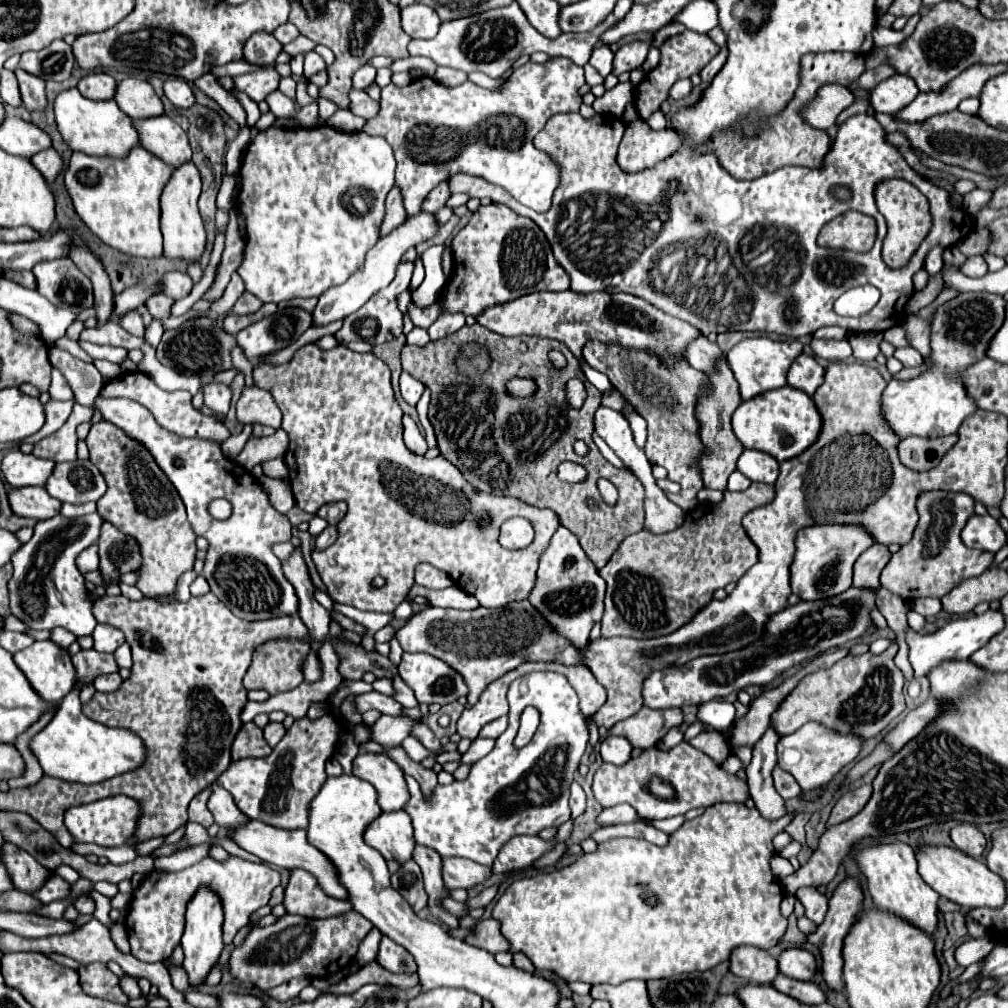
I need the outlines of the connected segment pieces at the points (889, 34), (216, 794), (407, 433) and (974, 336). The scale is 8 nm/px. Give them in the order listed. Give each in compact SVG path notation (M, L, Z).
M919 14L913 15L902 31L894 31L893 29L877 26L872 32L875 46L883 47L902 43L913 33L919 20Z
M218 783L212 785L212 793L210 793L210 799L208 799L208 809L214 817L214 821L220 825L220 827L238 827L238 825L244 825L248 819L242 815L242 811L236 807L232 795L220 787Z
M404 415L402 423L404 423L404 443L406 443L406 447L410 451L418 453L418 455L424 455L428 451L428 443L426 443L424 435L420 433L420 429L416 427L416 423L408 415Z
M960 293L958 297L936 309L932 321L934 367L910 381L892 379L880 399L884 421L896 437L906 439L910 435L916 435L934 439L952 435L958 431L960 423L978 409L968 399L958 373L978 359L984 359L990 339L1004 323L1004 307L1006 301L994 293Z

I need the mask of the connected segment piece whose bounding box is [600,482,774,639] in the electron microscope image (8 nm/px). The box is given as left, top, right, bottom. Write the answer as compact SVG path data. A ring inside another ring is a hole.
M752 482L746 491L725 491L723 500L718 504L703 504L692 509L684 523L656 539L624 539L616 551L616 563L620 561L626 571L600 571L600 577L606 581L606 599L602 615L602 637L634 637L650 639L674 633L686 625L704 605L710 603L716 589L724 589L728 583L736 583L752 565L758 563L758 547L750 541L744 527L740 525L742 517L752 511L752 507L766 505L774 497L774 487L765 483Z

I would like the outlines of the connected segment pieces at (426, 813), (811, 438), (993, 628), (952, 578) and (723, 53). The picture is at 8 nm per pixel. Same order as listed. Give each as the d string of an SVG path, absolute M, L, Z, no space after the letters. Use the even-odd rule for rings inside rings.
M530 673L516 681L512 681L508 691L508 703L510 703L510 725L508 729L496 739L494 749L480 761L476 761L470 767L470 773L464 781L454 781L450 785L438 785L432 793L432 803L426 803L422 797L422 791L418 783L406 775L406 785L410 799L404 805L404 811L412 817L414 827L414 839L420 845L436 849L442 857L456 855L456 857L482 857L482 865L490 867L498 855L498 851L504 847L504 843L516 835L538 835L546 827L560 827L570 819L570 785L574 781L574 771L580 765L580 759L588 745L588 727L586 717L578 709L578 695L570 687L564 675L558 673ZM526 707L536 707L540 711L540 725L532 737L532 741L522 747L514 749L512 741L518 733L520 715Z
M784 385L782 389L756 395L756 399L742 401L732 415L732 427L746 449L758 449L770 453L778 461L786 461L800 455L816 441L820 435L822 419L814 401L804 391Z
M988 609L982 615L970 615L970 617L960 617L950 621L948 625L944 625L942 629L938 629L932 635L922 635L912 631L910 627L906 629L906 643L910 647L908 651L908 659L912 663L914 669L914 677L924 677L932 667L936 667L942 661L948 659L968 659L972 653L976 653L980 647L984 647L994 635L1000 633L1000 629L1004 629L1006 621L1000 609Z
M944 491L922 493L918 499L918 513L920 521L912 541L892 555L892 561L884 567L880 577L882 587L900 595L908 603L920 597L940 599L950 593L960 581L982 575L994 561L994 553L964 547L960 539L960 531L974 515L974 501L970 495Z
M722 47L720 49L720 53L702 69L702 73L700 73L700 77L702 77L702 81L704 83L710 83L712 79L714 79L714 75L724 67L724 63L726 63L726 59L728 59L728 49L726 47Z

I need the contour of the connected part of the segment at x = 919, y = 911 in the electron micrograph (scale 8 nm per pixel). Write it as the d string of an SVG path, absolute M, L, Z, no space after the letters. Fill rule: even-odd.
M896 841L896 843L886 843L886 845L864 847L858 853L854 853L854 861L860 869L860 875L868 883L868 893L872 895L872 901L876 907L882 907L910 921L912 925L920 927L922 931L930 935L936 931L936 923L938 923L936 913L938 913L940 895L922 881L918 867L916 867L914 851L910 845Z

